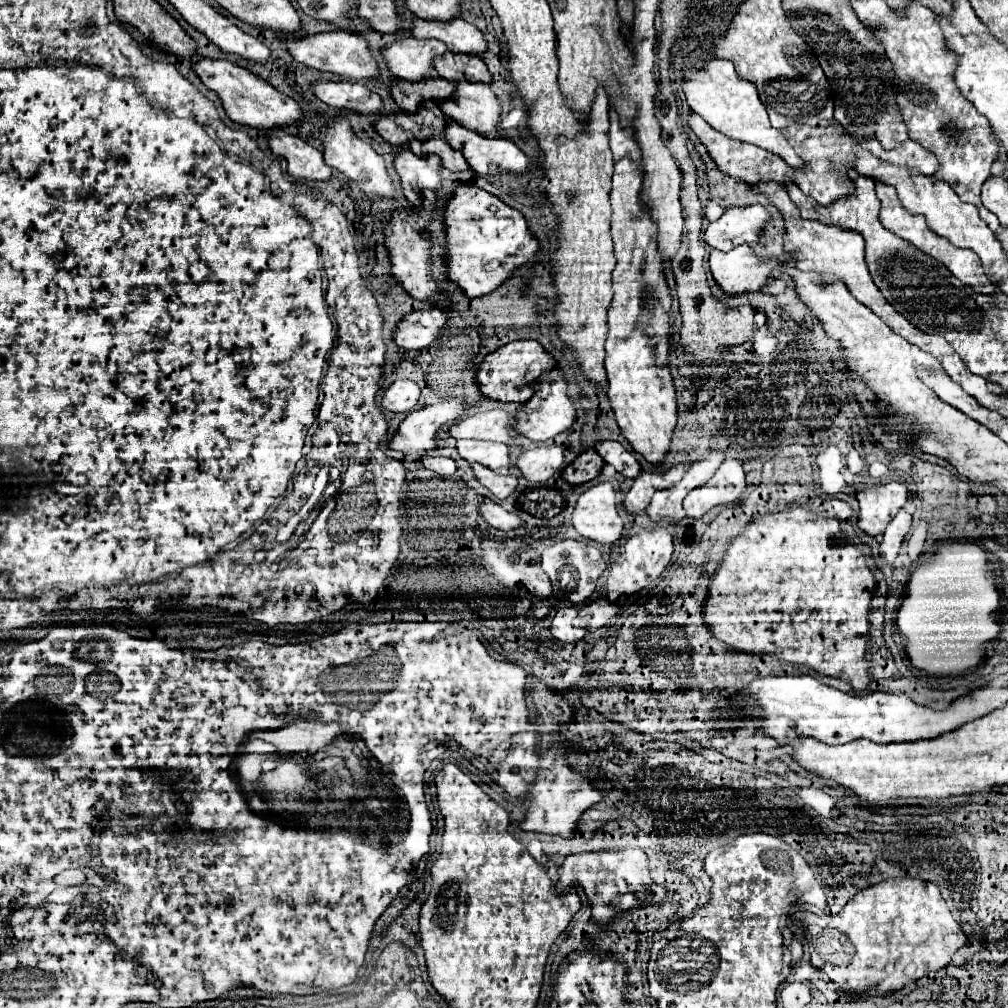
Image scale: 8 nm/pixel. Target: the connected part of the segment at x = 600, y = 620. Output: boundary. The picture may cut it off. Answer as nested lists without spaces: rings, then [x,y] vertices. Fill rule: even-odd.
[[[597,600],[597,602],[585,604],[579,608],[579,614],[575,618],[575,626],[593,632],[599,626],[607,626],[613,616],[617,616],[617,606],[607,600]]]

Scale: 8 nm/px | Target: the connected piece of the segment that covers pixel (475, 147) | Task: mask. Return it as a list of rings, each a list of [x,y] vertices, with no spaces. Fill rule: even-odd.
[[[447,120],[443,138],[453,150],[461,150],[469,166],[481,176],[501,172],[521,174],[527,170],[529,158],[507,138],[481,136],[455,120]]]

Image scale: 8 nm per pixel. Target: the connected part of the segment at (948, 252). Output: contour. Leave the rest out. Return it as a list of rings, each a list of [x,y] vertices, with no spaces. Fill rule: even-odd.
[[[877,182],[877,184],[875,184],[875,192],[877,192],[879,200],[881,200],[879,220],[881,220],[881,224],[883,224],[887,230],[891,230],[893,234],[901,236],[903,240],[915,244],[919,250],[923,250],[925,254],[933,256],[935,260],[939,260],[943,266],[947,266],[947,268],[951,270],[953,276],[957,276],[961,282],[965,282],[967,286],[971,286],[975,292],[981,292],[981,294],[993,294],[993,292],[995,292],[995,286],[993,286],[993,284],[989,282],[989,278],[985,276],[985,272],[983,272],[983,268],[981,268],[981,260],[977,260],[977,256],[975,256],[973,250],[957,248],[957,246],[953,246],[949,240],[945,240],[945,238],[937,236],[935,232],[931,232],[929,226],[927,226],[927,222],[925,222],[925,216],[911,214],[911,212],[907,212],[907,210],[903,208],[903,204],[901,204],[901,200],[897,198],[897,192],[895,192],[893,186],[887,186],[887,184],[883,184],[883,182]]]

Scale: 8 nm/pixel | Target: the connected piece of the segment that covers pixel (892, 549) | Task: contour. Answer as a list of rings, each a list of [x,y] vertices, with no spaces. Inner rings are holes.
[[[899,510],[899,514],[891,520],[891,524],[887,526],[883,538],[881,538],[881,546],[879,546],[879,554],[883,556],[885,564],[893,564],[893,560],[899,554],[901,542],[905,538],[905,534],[911,528],[911,514],[907,514],[905,510]]]

